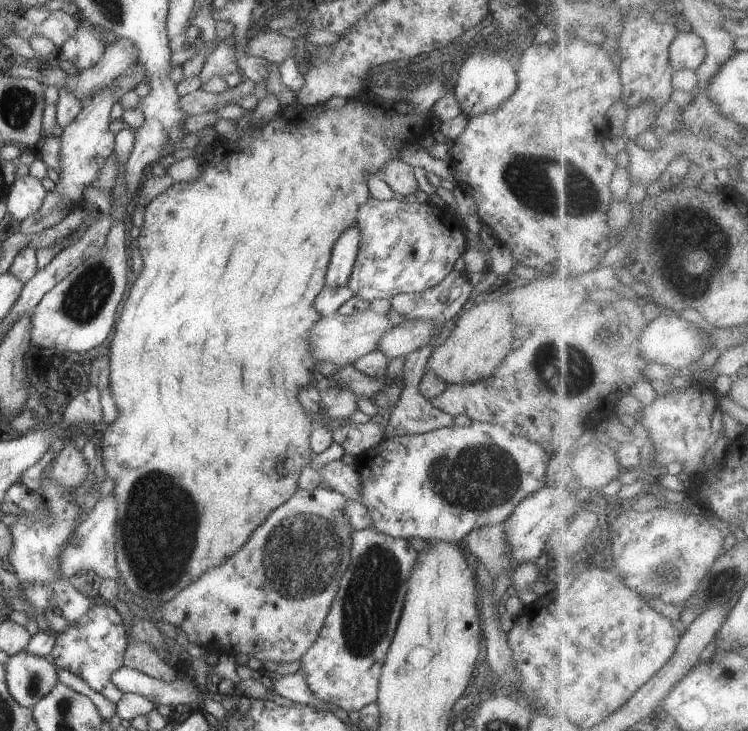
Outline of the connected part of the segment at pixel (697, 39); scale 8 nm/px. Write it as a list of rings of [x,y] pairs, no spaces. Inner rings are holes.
[[[692,29],[691,32],[681,32],[674,40],[671,49],[671,60],[676,71],[700,69],[708,58],[706,40]]]

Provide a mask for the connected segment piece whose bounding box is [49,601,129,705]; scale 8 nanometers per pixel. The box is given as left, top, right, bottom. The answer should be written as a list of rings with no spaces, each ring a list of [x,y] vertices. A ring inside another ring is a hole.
[[[103,601],[103,604],[95,604],[90,608],[80,620],[63,621],[49,659],[56,668],[72,672],[84,680],[90,688],[116,705],[123,693],[112,684],[110,676],[123,667],[123,658],[128,644],[129,640],[122,617],[118,614],[114,604]]]

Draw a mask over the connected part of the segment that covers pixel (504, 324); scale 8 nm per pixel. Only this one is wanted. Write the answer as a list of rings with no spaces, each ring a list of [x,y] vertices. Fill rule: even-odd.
[[[491,297],[474,308],[466,310],[455,322],[454,329],[445,342],[430,354],[427,370],[450,384],[474,384],[492,378],[494,372],[511,352],[514,328],[510,322],[510,306],[494,301]]]

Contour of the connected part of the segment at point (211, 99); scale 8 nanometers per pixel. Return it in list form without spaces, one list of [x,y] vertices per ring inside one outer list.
[[[243,79],[234,88],[229,88],[226,92],[220,94],[214,94],[206,92],[206,90],[196,90],[187,96],[182,96],[178,102],[180,104],[180,110],[190,115],[202,115],[208,112],[217,111],[222,106],[228,106],[229,104],[235,104],[238,100],[250,96],[254,93],[255,83],[249,79]]]

